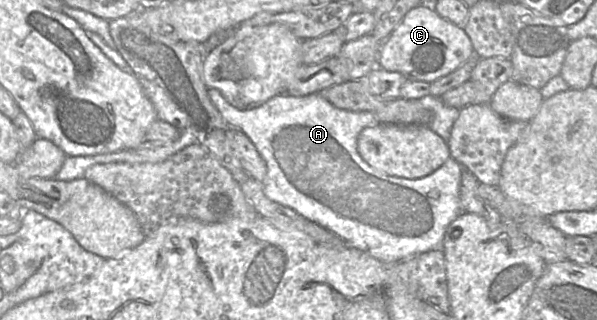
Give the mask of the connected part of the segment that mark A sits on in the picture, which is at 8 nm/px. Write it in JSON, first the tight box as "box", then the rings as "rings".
{"box":[208,88,463,263],"rings":[[[208,88],[208,95],[214,106],[221,113],[227,125],[231,128],[239,129],[247,135],[247,137],[255,145],[261,157],[265,160],[267,174],[262,182],[262,185],[263,192],[268,199],[295,210],[302,217],[330,230],[342,241],[345,241],[345,243],[349,246],[362,250],[363,252],[366,252],[385,263],[398,263],[402,260],[406,260],[410,257],[414,257],[434,249],[440,248],[443,250],[443,239],[447,226],[462,213],[459,199],[459,189],[463,167],[451,156],[449,156],[448,159],[436,170],[421,178],[408,179],[390,176],[371,167],[363,160],[357,149],[357,140],[360,132],[366,127],[372,127],[378,124],[377,117],[371,112],[354,112],[339,109],[318,93],[306,96],[291,96],[287,93],[281,93],[270,98],[262,105],[248,110],[240,110],[229,104],[221,95],[219,90],[215,88]]]}

